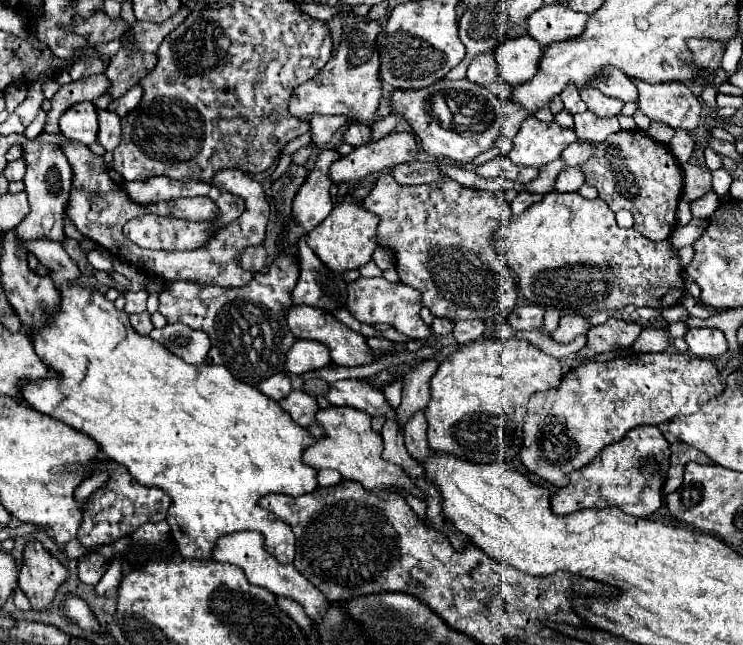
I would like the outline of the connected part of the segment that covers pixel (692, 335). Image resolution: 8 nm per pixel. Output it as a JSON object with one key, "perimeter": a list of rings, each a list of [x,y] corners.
{"perimeter":[[[709,327],[689,329],[685,341],[689,345],[689,353],[693,353],[695,357],[715,359],[725,355],[727,351],[727,339],[719,329],[709,329]]]}

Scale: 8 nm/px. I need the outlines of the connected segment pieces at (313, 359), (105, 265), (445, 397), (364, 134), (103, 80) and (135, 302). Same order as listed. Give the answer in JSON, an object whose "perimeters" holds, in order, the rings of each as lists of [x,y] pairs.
{"perimeters":[[[[295,341],[287,353],[285,369],[293,375],[303,375],[331,365],[331,355],[323,343],[313,341]]],[[[96,248],[86,253],[86,257],[93,268],[100,271],[109,272],[113,268],[113,257],[105,249]]],[[[477,339],[459,347],[453,355],[441,361],[431,377],[431,401],[425,409],[429,423],[427,439],[433,451],[451,453],[473,463],[505,461],[511,463],[523,445],[523,415],[527,401],[535,391],[551,389],[561,383],[563,371],[559,359],[543,353],[525,339]]],[[[351,125],[345,133],[345,143],[349,143],[353,149],[361,147],[361,145],[369,145],[371,143],[371,127]]],[[[105,73],[89,75],[85,79],[63,85],[51,101],[51,111],[47,111],[47,121],[57,121],[73,103],[99,99],[103,93],[107,93],[109,87],[111,87],[111,81],[105,77]]],[[[143,289],[125,293],[125,311],[127,313],[143,313],[147,311],[147,293]]]]}

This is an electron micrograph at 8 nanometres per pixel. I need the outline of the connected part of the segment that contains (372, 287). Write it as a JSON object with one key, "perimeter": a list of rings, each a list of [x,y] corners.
{"perimeter":[[[359,277],[357,281],[347,285],[347,309],[349,313],[367,325],[377,325],[377,323],[387,323],[395,331],[403,333],[405,337],[411,339],[427,339],[431,337],[429,325],[421,323],[419,311],[421,311],[421,293],[409,285],[403,283],[391,283],[383,277]]]}

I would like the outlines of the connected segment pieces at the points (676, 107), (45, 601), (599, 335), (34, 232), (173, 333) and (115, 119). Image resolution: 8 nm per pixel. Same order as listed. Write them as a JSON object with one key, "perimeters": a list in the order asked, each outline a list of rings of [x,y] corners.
{"perimeters":[[[[631,79],[637,85],[639,91],[639,109],[651,119],[651,121],[661,121],[671,125],[673,129],[695,129],[699,123],[699,115],[701,115],[701,103],[697,101],[697,97],[689,91],[687,85],[683,83],[645,83],[641,79]]],[[[27,541],[23,563],[19,569],[19,589],[29,597],[31,607],[47,609],[57,593],[57,587],[69,577],[67,567],[59,563],[39,541]]],[[[609,319],[603,325],[595,325],[587,333],[587,349],[593,355],[601,355],[607,351],[619,351],[633,345],[639,337],[641,325],[627,323],[621,319]]],[[[9,135],[5,137],[11,141],[11,145],[21,145],[23,149],[23,159],[27,163],[27,173],[25,173],[25,191],[29,195],[29,203],[31,203],[31,213],[15,227],[17,237],[21,241],[29,241],[29,239],[53,239],[53,241],[63,241],[65,233],[63,233],[63,211],[69,199],[69,191],[71,191],[71,177],[73,177],[73,169],[69,165],[69,161],[65,159],[65,153],[61,151],[59,145],[55,143],[43,143],[37,139],[29,139],[25,135]]],[[[165,325],[163,329],[153,329],[151,339],[159,341],[173,355],[191,365],[201,365],[209,353],[209,337],[203,331],[195,331],[185,325]]],[[[109,109],[99,111],[99,139],[107,151],[113,151],[121,141],[121,119]]]]}

